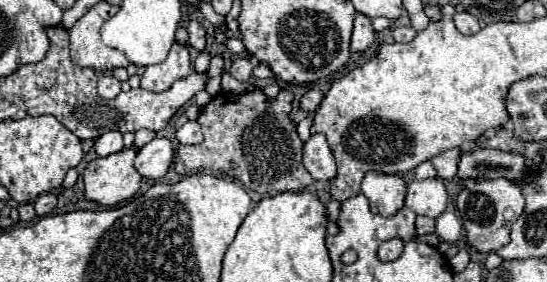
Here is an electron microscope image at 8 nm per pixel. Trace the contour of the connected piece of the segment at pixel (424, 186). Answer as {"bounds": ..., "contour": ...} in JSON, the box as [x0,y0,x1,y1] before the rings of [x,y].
{"bounds":[405,177,447,219],"contour":[[[435,177],[409,183],[405,207],[415,211],[417,215],[427,215],[433,219],[439,217],[447,207],[447,189],[443,179]]]}

